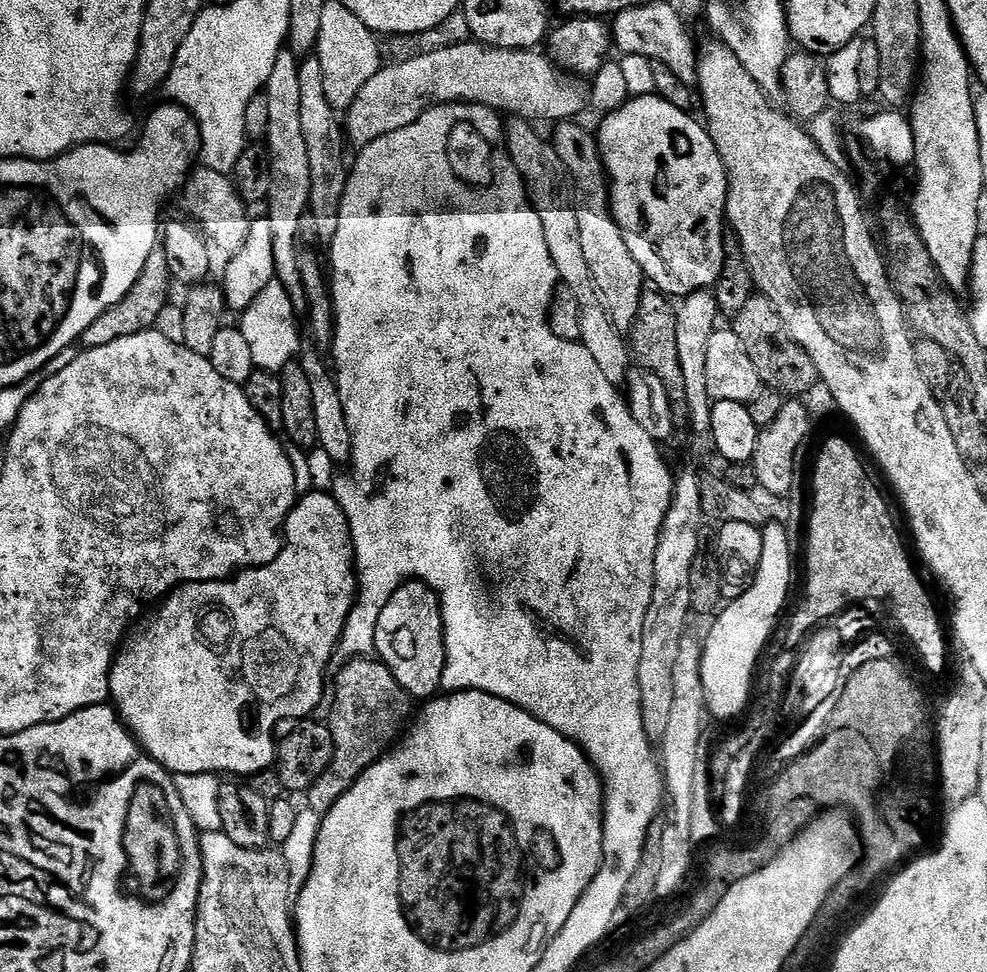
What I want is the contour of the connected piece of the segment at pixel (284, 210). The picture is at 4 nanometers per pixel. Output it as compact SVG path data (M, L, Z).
M281 50L274 58L274 70L264 84L262 95L270 102L270 126L266 137L270 162L270 194L266 201L266 218L274 230L274 266L279 287L290 293L293 300L304 299L302 275L299 274L300 223L305 223L310 198L310 158L306 151L306 138L302 135L302 89L298 74L301 57Z

